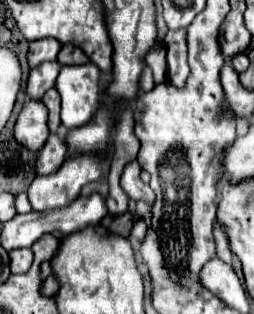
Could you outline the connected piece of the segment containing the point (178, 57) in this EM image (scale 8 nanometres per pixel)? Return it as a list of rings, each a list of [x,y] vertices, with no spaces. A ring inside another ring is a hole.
[[[169,30],[165,36],[165,48],[167,48],[167,80],[179,88],[183,88],[189,66],[187,66],[187,44],[185,44],[185,30]]]

